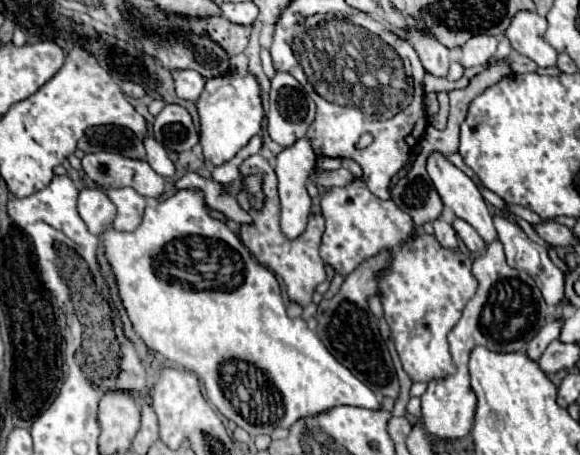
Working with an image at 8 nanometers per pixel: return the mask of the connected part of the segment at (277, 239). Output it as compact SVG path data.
M254 154L254 156L246 158L240 164L240 174L242 176L246 176L246 174L262 174L262 178L264 178L264 186L262 188L266 190L266 202L264 202L262 210L250 210L250 196L246 192L238 194L240 206L244 210L248 210L250 216L254 218L252 226L242 226L240 228L242 244L252 252L252 256L260 264L264 264L266 268L270 268L274 274L282 276L290 300L298 302L300 306L308 306L312 302L314 288L320 282L326 280L324 262L320 260L320 254L318 254L320 238L322 238L322 232L324 232L324 218L322 216L312 216L310 222L308 222L306 232L302 236L298 236L294 242L290 242L288 238L282 238L282 232L280 232L280 226L278 226L278 214L280 214L280 210L278 210L278 190L276 190L276 174L274 174L274 170L270 168L270 164L266 162L264 156Z

